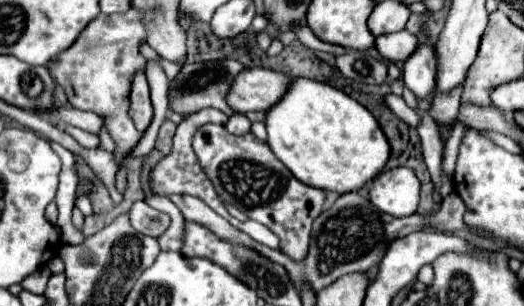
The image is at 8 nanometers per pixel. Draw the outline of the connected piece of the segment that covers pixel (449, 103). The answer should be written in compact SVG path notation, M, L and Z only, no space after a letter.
M464 82L450 92L434 95L428 113L435 122L447 126L451 122L457 121L463 87Z

